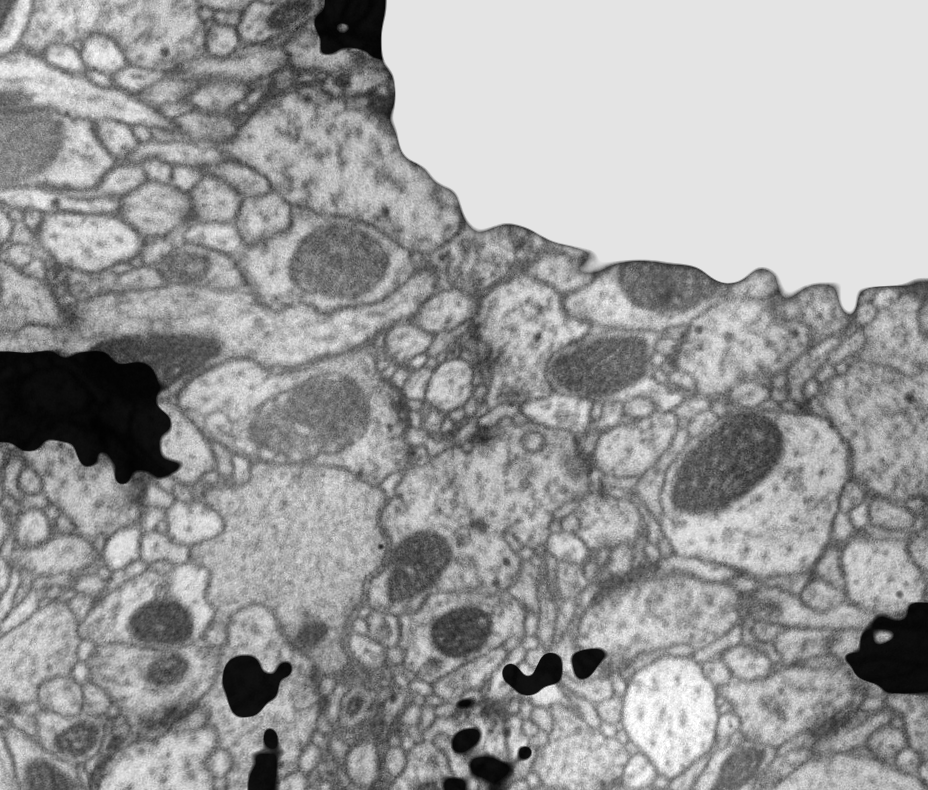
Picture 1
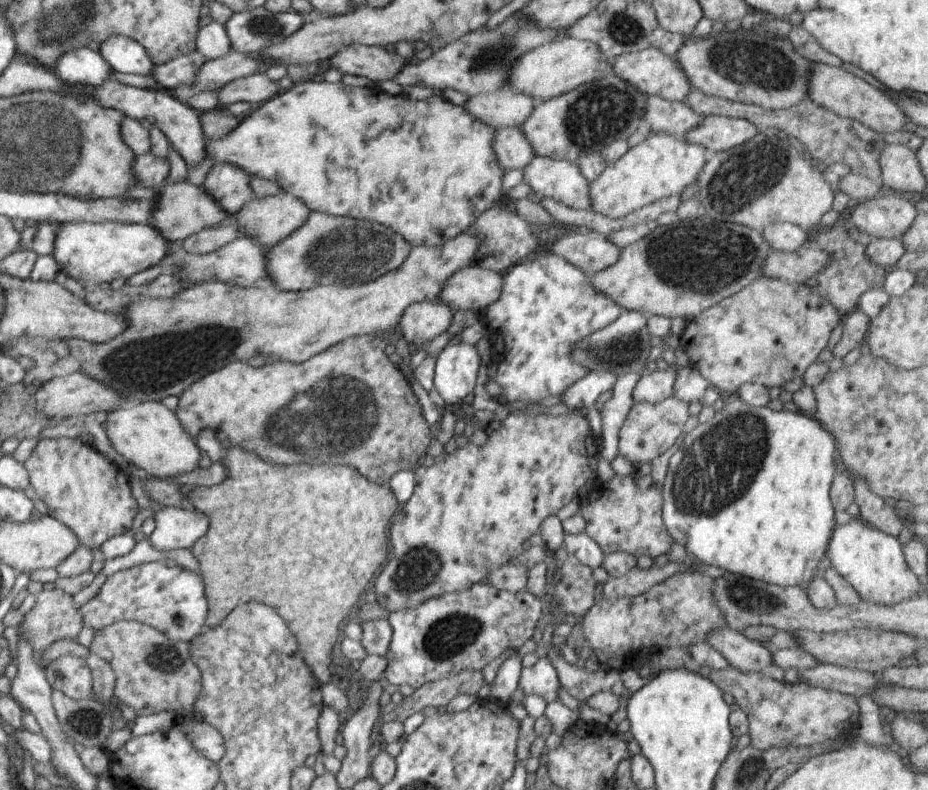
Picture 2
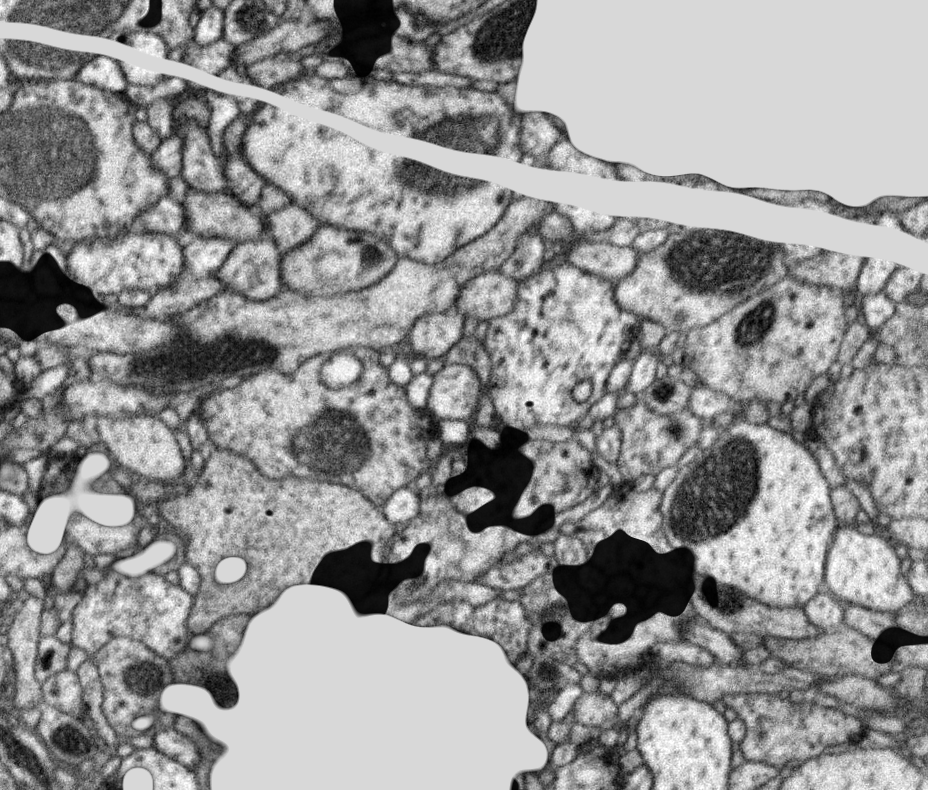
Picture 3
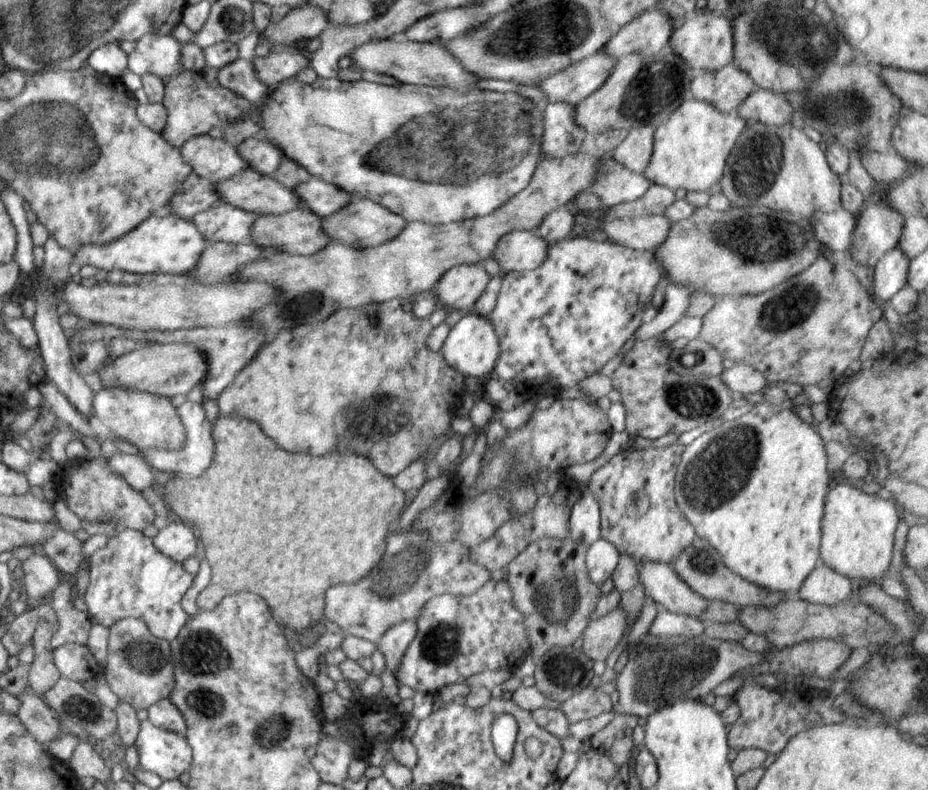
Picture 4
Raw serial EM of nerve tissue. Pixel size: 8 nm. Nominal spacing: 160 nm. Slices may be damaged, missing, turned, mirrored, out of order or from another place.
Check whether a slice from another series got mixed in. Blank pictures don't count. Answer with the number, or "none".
none

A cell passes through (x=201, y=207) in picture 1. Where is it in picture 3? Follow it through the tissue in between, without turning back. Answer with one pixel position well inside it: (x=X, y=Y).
(x=242, y=179)

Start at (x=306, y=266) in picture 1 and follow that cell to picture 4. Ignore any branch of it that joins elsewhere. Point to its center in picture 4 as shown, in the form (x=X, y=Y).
(x=366, y=223)

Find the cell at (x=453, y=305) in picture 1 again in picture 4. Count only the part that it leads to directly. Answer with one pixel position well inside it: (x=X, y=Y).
(x=521, y=251)

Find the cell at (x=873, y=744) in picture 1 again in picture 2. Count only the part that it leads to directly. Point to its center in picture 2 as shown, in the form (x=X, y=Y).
(x=909, y=734)

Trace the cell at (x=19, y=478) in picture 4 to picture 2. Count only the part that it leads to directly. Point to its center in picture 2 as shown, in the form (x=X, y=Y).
(x=13, y=507)

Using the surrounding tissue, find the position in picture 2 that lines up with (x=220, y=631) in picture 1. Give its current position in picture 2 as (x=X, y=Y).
(x=222, y=632)

